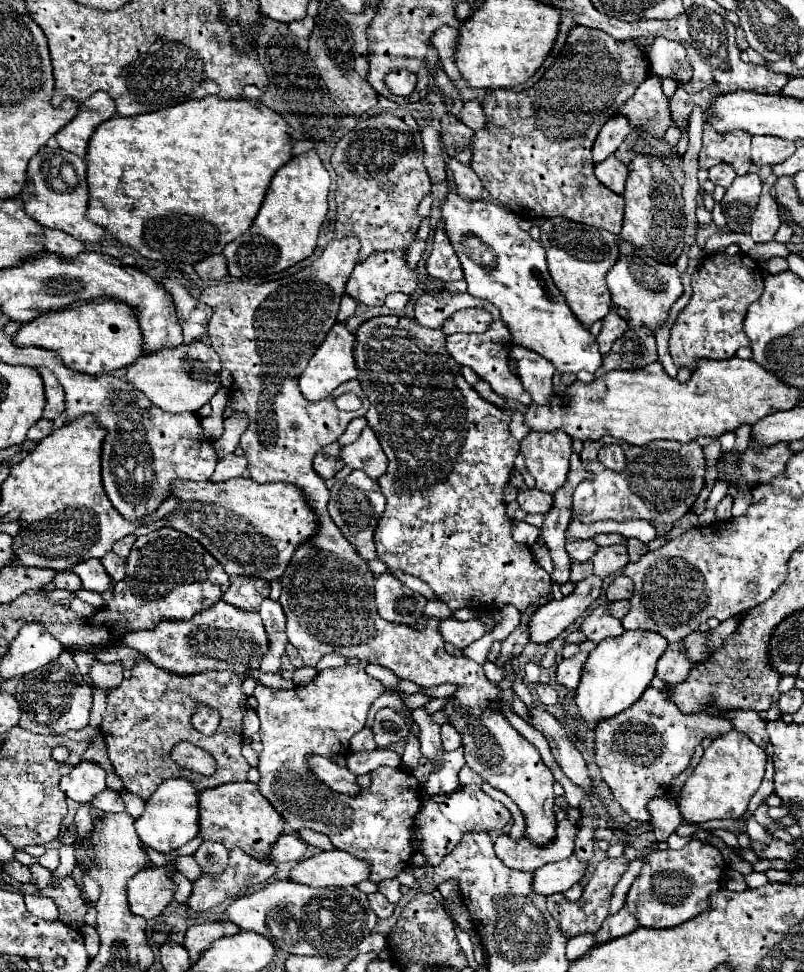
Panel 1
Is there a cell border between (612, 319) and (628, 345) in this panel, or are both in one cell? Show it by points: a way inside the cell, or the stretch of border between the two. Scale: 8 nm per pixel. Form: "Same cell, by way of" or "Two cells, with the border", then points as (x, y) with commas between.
Two cells, with the border (603, 356), (609, 355), (609, 352), (611, 351), (613, 344), (618, 339), (621, 339), (622, 335), (625, 335), (626, 331), (629, 330)

